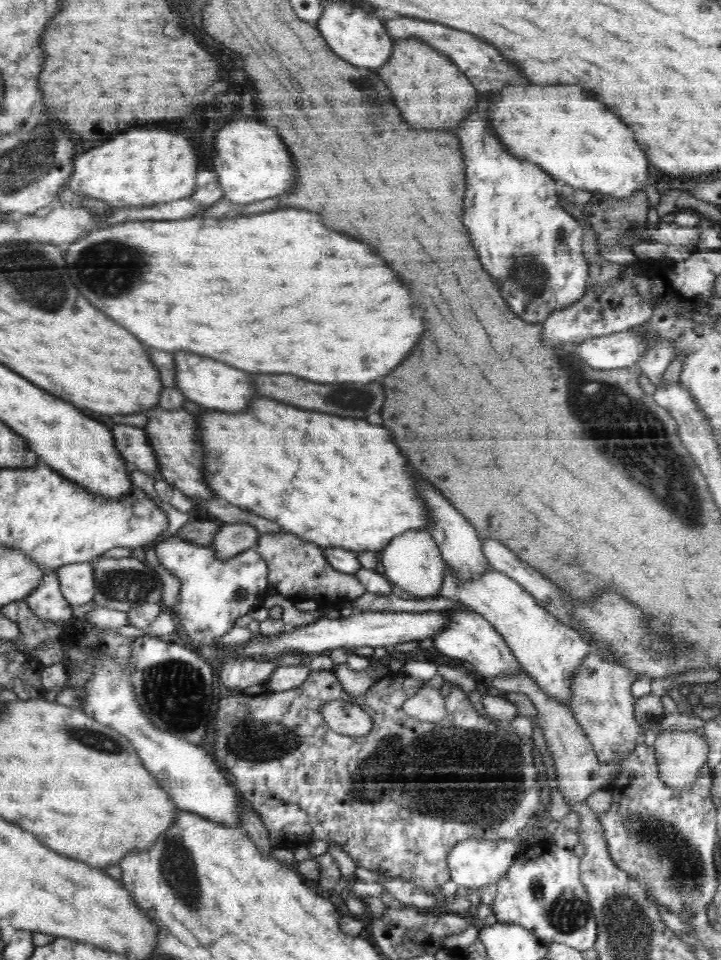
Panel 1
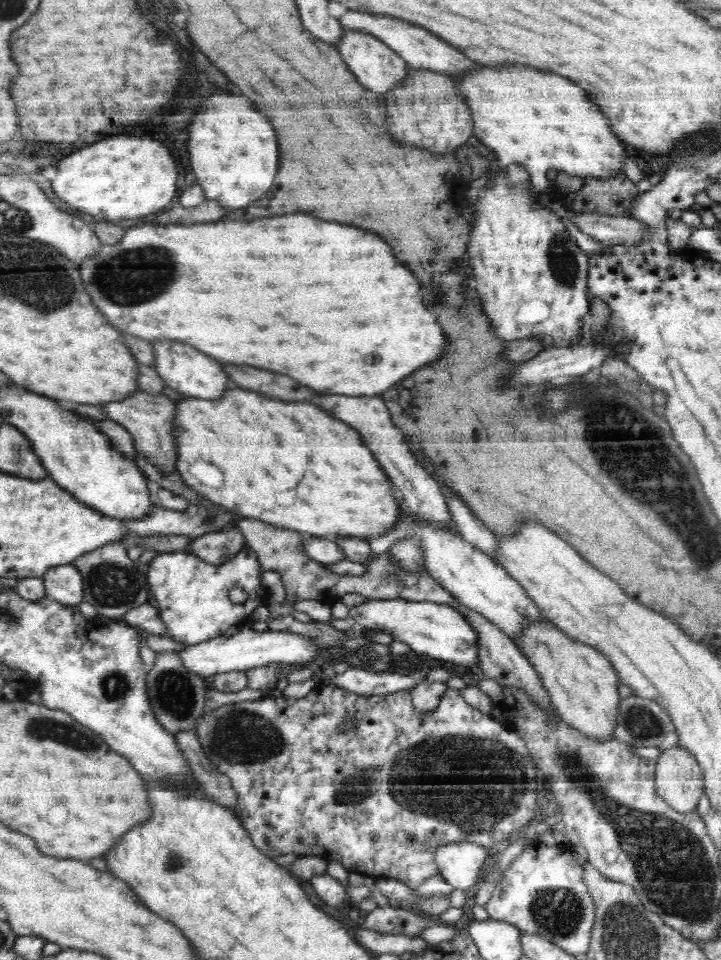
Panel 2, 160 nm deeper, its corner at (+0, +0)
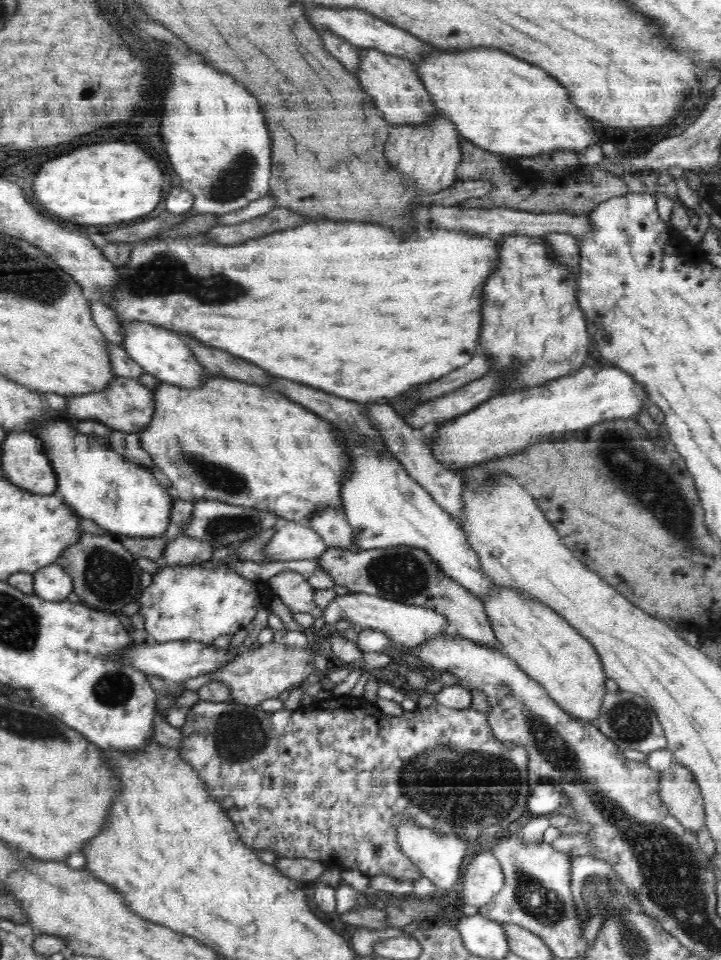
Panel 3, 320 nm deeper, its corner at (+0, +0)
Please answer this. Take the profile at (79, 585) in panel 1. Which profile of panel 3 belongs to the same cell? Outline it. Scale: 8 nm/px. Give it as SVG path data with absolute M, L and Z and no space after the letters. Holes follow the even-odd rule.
M50 564L31 574L34 578L35 596L46 601L66 601L74 590L74 582L60 565Z

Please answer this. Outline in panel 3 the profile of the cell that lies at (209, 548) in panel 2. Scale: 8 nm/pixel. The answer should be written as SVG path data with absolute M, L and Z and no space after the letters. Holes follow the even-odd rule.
M178 535L164 547L161 563L166 565L201 565L211 560L214 548L210 542Z

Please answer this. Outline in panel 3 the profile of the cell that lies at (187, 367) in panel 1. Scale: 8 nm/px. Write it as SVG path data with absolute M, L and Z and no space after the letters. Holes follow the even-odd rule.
M121 321L121 327L123 328L121 347L144 372L152 374L161 382L185 389L202 387L206 383L209 375L203 365L196 361L195 354L182 335L150 323Z

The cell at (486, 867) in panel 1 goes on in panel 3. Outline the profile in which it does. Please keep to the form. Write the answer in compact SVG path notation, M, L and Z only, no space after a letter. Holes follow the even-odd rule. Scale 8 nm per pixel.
M400 823L398 828L398 840L400 849L420 869L421 876L428 878L440 890L452 888L462 880L462 866L469 846L465 840L458 836L441 835L428 828L416 826L416 823Z

